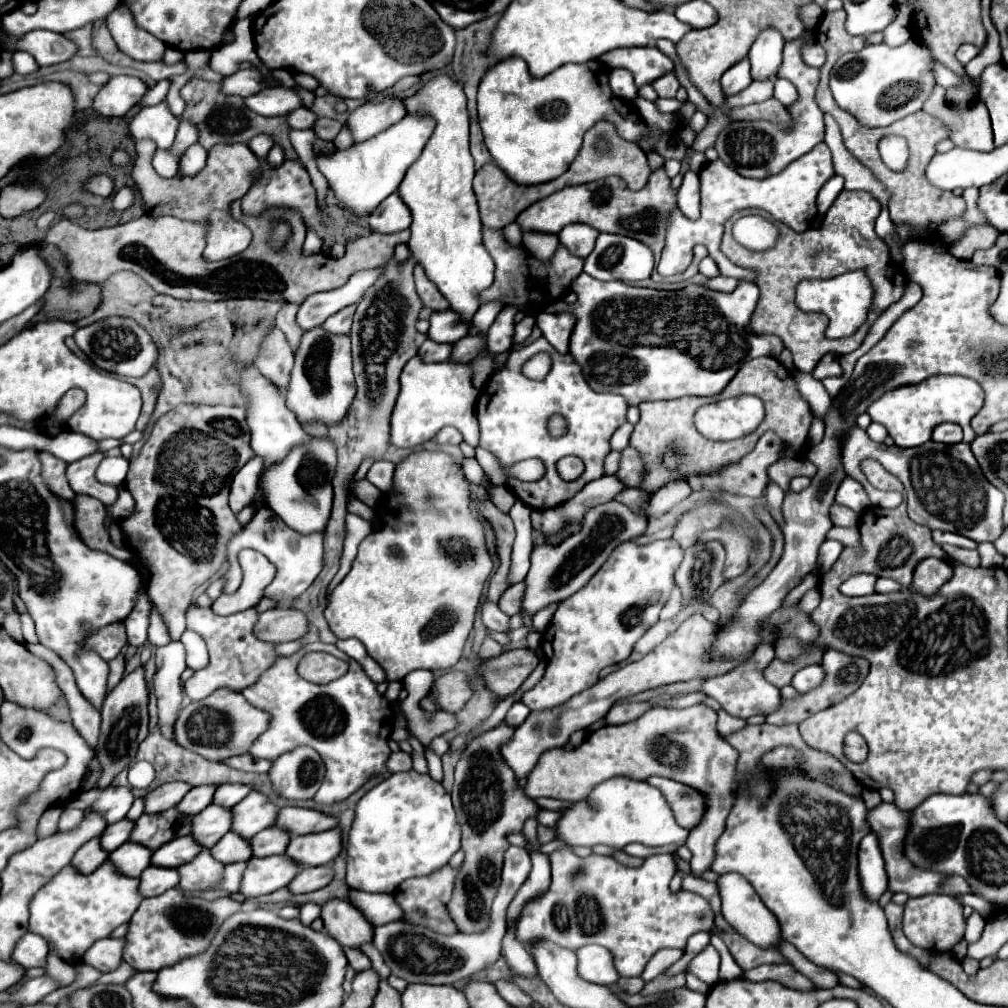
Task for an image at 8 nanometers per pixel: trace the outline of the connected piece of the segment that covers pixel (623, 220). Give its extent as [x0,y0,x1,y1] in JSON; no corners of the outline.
[515,168,677,260]

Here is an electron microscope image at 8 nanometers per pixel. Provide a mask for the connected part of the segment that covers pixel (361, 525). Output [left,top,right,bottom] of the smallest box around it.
[329,514,373,590]

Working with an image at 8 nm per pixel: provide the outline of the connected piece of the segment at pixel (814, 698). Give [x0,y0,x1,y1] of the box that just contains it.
[767,650,869,726]

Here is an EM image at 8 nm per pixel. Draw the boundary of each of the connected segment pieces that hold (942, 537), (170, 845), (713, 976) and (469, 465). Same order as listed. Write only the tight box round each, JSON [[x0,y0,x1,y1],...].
[[933,530,977,550],[151,836,203,866],[687,944,719,986],[463,458,485,486]]

